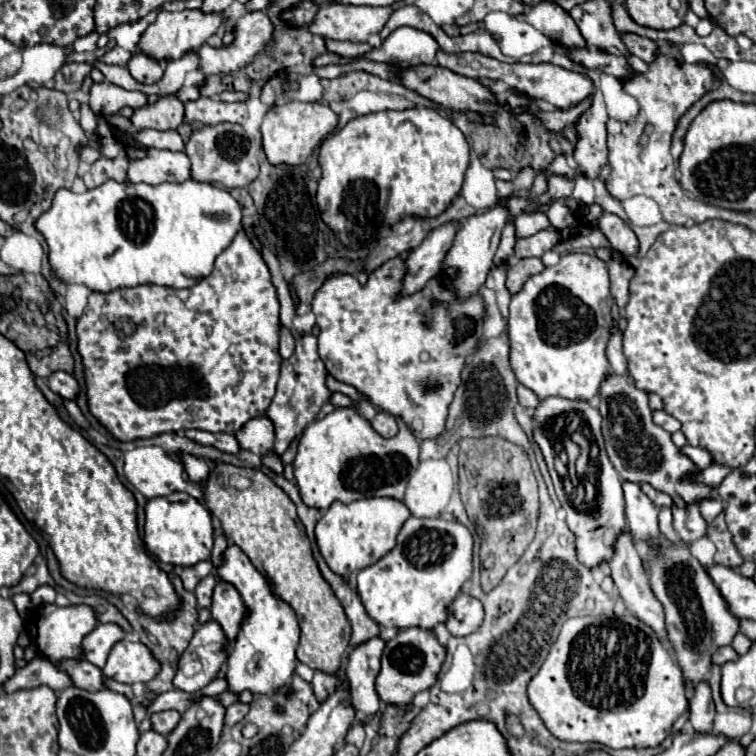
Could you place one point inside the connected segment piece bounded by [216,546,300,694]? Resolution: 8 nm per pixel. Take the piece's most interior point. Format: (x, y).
(262, 660)

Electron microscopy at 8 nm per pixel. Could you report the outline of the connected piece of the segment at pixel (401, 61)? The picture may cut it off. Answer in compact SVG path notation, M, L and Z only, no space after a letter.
M402 26L398 30L394 30L380 48L372 50L370 60L378 60L378 62L388 62L392 66L400 66L400 68L412 68L412 66L422 66L426 62L434 62L438 44L436 40L426 34L420 32L416 28L408 28Z

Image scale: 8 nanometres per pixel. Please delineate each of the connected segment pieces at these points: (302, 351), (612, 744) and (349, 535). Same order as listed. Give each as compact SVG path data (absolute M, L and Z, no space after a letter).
M302 334L296 340L294 354L282 362L280 380L276 388L276 396L272 398L272 404L264 412L264 416L274 424L274 454L282 456L288 446L300 438L302 430L316 420L320 408L330 400L332 392L326 386L328 370L322 364L316 348L316 336L314 334Z
M624 614L622 618L606 618L606 616L582 616L582 618L570 618L564 622L558 638L554 640L554 644L550 646L550 652L546 656L546 660L542 662L540 670L532 676L532 680L528 682L528 700L530 704L536 708L536 712L540 714L542 722L546 724L546 728L558 738L558 740L568 740L568 742L598 742L604 744L608 748L656 748L662 744L662 740L678 730L682 730L682 726L688 720L688 698L684 692L684 676L682 670L674 664L670 650L656 638L656 634L642 624L638 618L634 618L632 614Z
M364 498L350 504L334 502L316 524L316 542L328 568L348 582L352 572L376 564L396 546L396 536L408 518L408 508L394 498Z

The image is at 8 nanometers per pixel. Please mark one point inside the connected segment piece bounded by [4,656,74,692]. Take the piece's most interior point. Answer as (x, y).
(39, 671)

